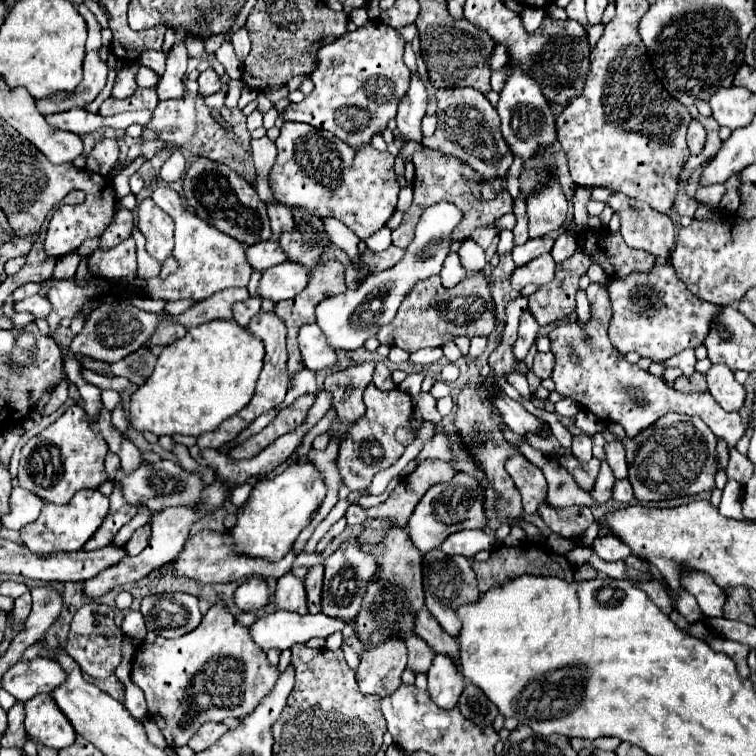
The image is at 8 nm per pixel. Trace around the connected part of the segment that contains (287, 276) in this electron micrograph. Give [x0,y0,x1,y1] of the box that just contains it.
[260,260,310,302]

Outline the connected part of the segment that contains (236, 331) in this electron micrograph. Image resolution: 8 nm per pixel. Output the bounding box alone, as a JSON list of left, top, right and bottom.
[130,320,262,436]

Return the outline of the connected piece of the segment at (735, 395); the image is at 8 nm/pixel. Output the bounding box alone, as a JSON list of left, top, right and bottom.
[706,364,746,412]

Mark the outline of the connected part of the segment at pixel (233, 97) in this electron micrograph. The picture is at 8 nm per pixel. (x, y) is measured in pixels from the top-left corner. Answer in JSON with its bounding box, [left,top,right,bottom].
[220,73,245,108]

